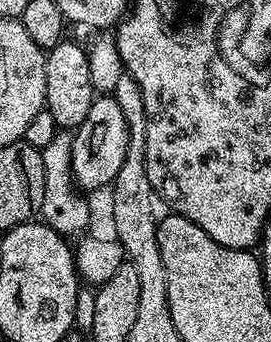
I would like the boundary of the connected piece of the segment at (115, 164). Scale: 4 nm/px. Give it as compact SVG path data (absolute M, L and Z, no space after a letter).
M99 94L89 106L89 114L85 114L85 122L74 129L72 146L72 174L74 183L80 189L90 190L110 185L115 179L117 170L121 170L121 162L127 157L127 147L131 141L129 126L121 106L115 101L114 95Z

